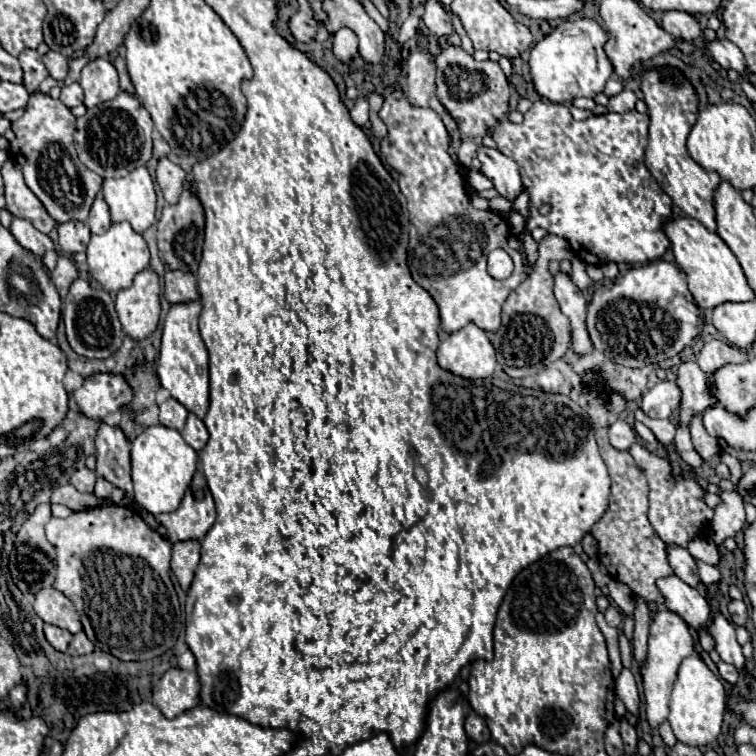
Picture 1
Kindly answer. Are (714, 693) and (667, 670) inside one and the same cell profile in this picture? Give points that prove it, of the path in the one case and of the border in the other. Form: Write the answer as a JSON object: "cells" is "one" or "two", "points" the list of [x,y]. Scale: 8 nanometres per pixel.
{"cells":"two","points":[[668,720],[670,711],[670,698],[672,695],[672,690],[675,681],[677,680],[677,673],[680,664],[687,657],[696,654]]}

